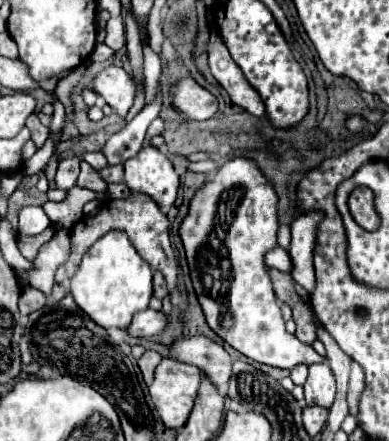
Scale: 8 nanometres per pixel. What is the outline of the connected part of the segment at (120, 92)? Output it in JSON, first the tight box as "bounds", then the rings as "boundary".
{"bounds":[92,65,136,117],"boundary":[[[110,65],[96,73],[92,81],[92,89],[96,95],[100,95],[120,117],[126,117],[128,109],[134,103],[136,85],[132,77],[116,65]]]}

